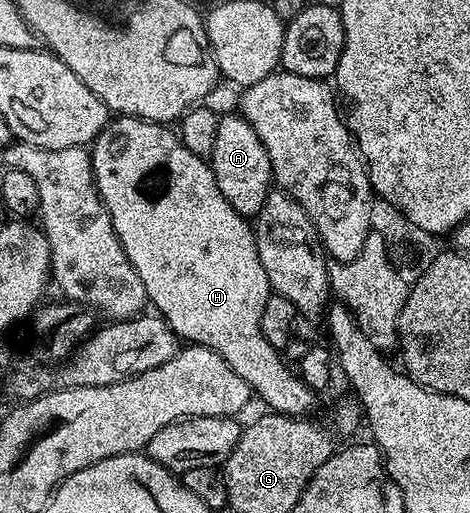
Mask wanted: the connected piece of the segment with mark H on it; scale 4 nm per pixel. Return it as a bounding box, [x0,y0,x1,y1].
[91,116,319,417]

